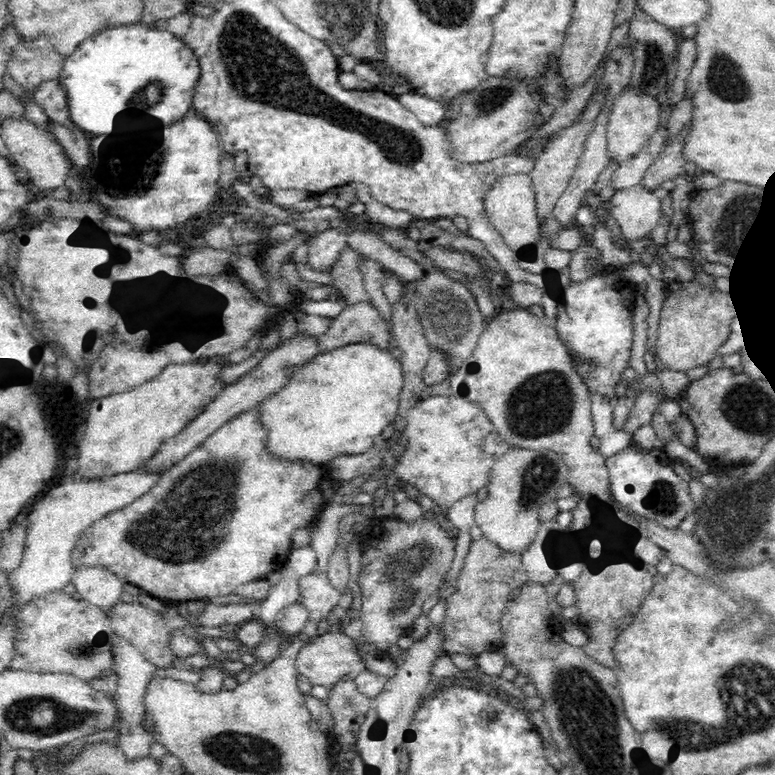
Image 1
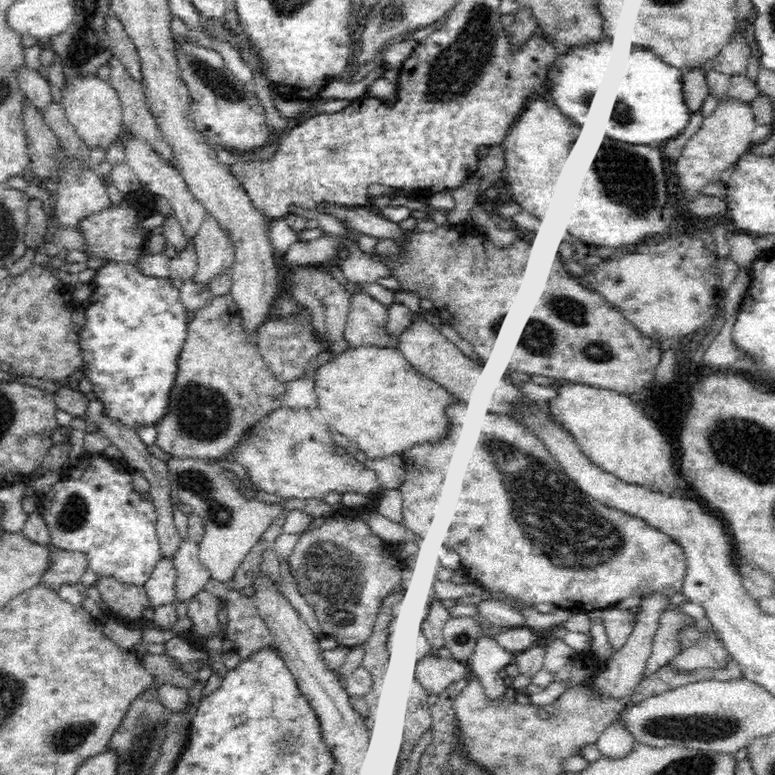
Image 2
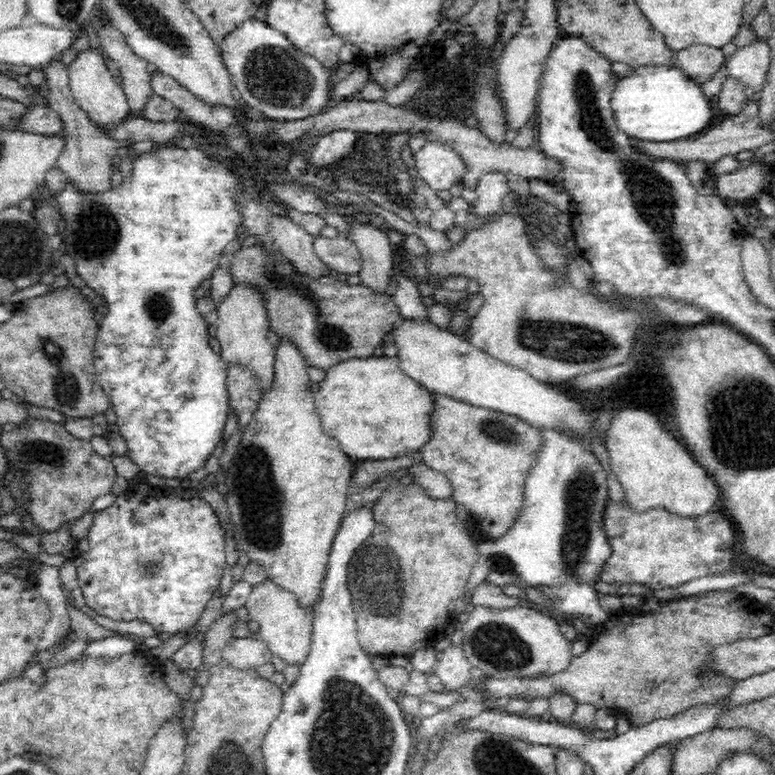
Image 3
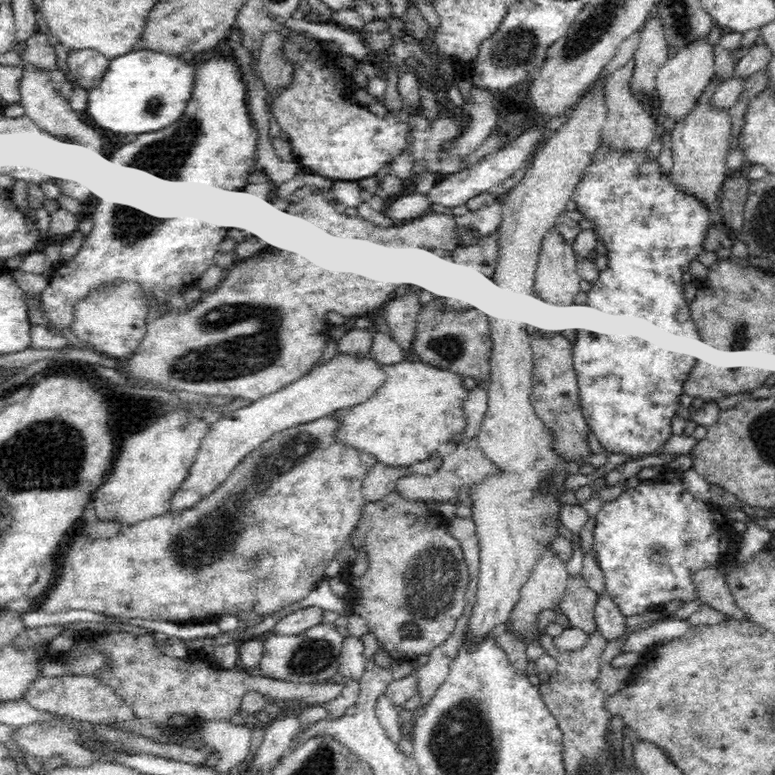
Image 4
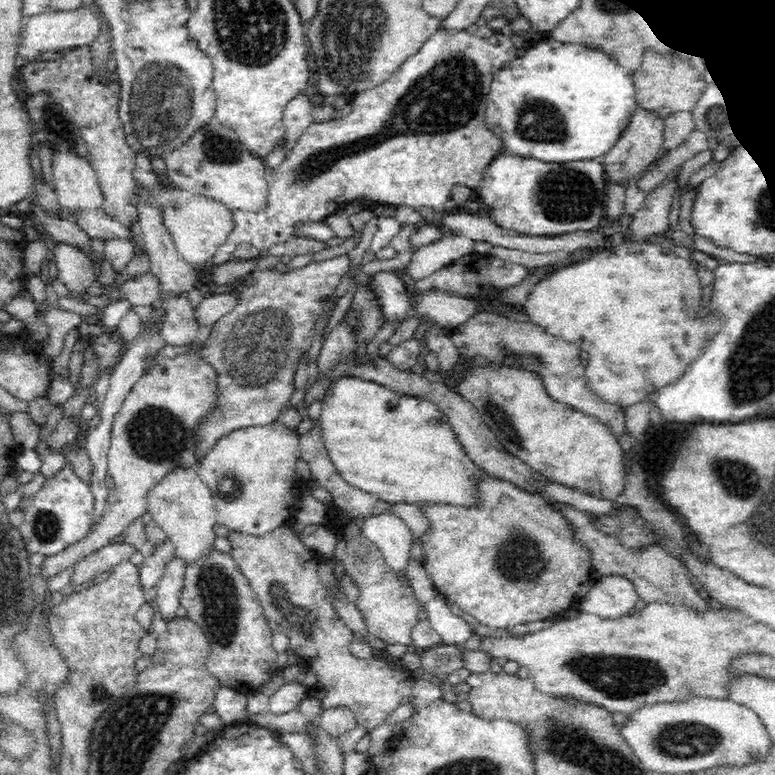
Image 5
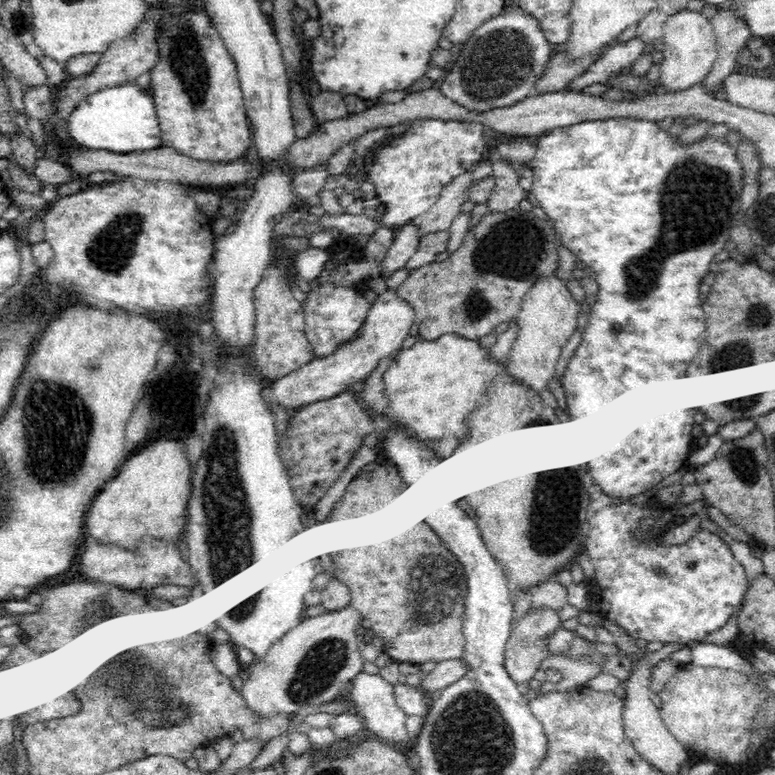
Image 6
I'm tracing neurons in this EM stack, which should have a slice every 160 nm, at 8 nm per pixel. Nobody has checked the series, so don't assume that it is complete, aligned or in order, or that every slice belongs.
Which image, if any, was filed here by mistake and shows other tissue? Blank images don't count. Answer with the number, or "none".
none

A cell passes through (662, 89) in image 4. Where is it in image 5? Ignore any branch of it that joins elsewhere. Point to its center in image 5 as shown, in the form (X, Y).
(75, 187)

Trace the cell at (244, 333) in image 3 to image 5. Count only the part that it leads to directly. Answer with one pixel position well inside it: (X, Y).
(198, 225)

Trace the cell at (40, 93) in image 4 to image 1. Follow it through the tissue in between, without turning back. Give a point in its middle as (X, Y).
(32, 147)

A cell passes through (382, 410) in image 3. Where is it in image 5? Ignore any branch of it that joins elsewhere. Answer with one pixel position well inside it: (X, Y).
(400, 448)

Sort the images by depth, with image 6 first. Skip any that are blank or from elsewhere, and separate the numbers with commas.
6, 3, 4, 2, 1, 5

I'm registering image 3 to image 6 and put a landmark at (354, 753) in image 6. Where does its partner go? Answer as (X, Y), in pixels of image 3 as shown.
(468, 743)

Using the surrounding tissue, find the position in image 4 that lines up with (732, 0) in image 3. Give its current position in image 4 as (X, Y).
(52, 6)

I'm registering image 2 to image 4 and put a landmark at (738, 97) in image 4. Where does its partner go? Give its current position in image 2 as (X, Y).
(29, 109)

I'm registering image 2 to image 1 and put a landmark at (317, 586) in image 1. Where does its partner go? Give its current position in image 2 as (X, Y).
(436, 592)

